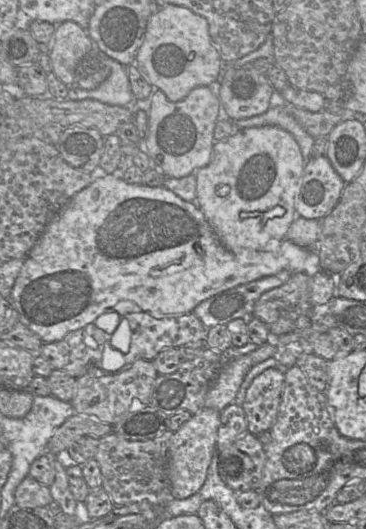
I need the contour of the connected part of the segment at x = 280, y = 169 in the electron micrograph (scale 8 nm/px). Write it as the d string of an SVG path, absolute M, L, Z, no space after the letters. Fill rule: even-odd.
M275 126L250 127L236 131L220 141L215 141L211 161L207 166L197 170L194 174L196 175L197 179L197 196L194 202L202 210L206 220L224 247L227 249L263 250L268 249L269 244L277 244L278 242L286 239L287 232L296 218L295 202L300 191L302 177L304 174L304 159L300 147L295 138L289 132ZM276 206L281 206L285 209L285 214L281 217L248 217L249 212L266 212Z

